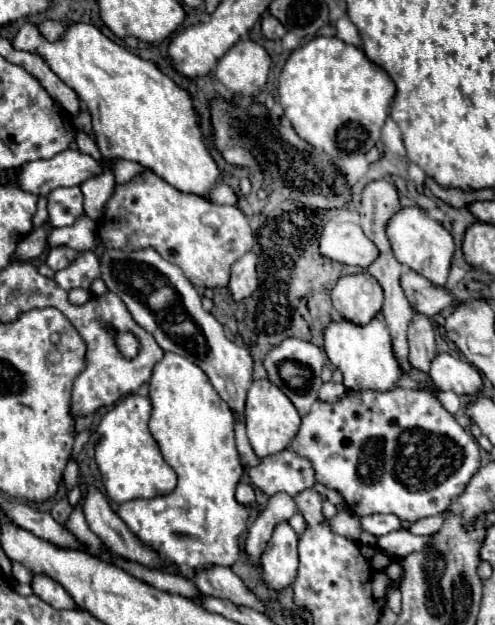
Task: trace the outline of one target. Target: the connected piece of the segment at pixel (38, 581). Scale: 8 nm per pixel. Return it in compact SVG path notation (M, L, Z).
M36 575L32 579L32 591L42 601L48 601L48 605L52 605L54 609L76 609L74 601L66 593L66 589L46 575Z

